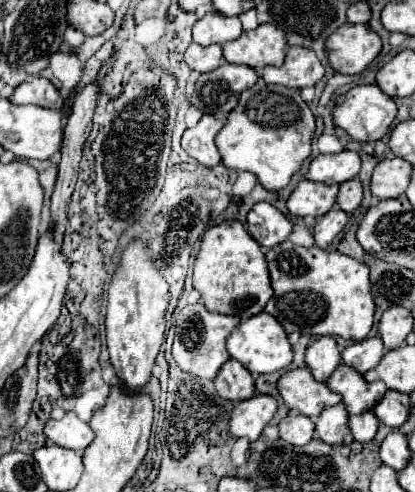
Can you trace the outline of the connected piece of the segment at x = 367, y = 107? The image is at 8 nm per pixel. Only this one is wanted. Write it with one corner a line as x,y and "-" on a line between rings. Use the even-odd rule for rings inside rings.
360,85
360,87
348,89
336,99
332,121
336,127
344,129
348,137
352,137
354,141
378,141
382,135
388,133
396,113
398,113
396,103
392,101
392,97
382,93
378,85

